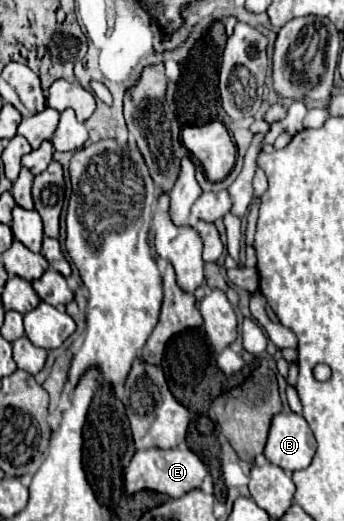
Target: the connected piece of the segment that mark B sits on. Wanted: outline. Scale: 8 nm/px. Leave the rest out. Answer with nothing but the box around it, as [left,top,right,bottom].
[263,413,315,473]

